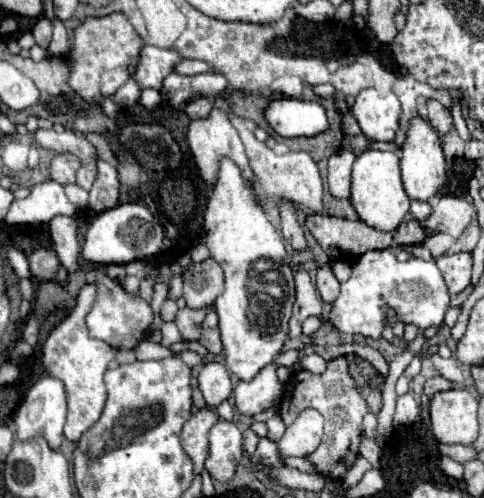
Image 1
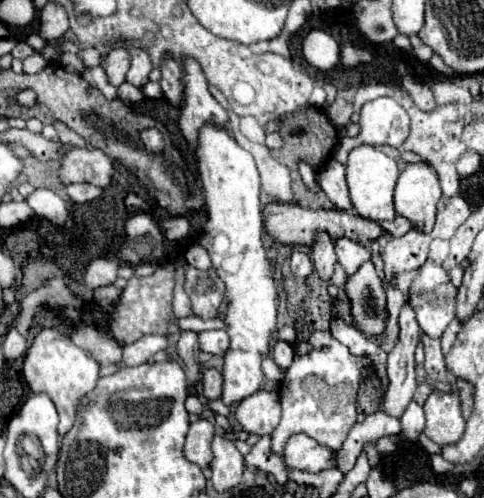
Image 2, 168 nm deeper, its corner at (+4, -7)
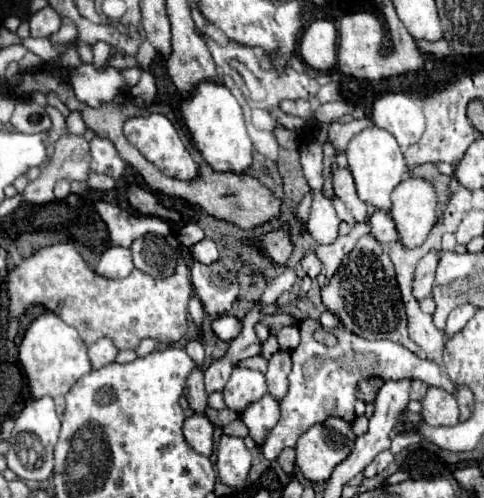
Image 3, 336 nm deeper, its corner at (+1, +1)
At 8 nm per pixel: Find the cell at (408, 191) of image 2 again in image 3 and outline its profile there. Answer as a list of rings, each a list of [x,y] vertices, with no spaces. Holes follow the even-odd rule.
[[[407,178],[393,190],[391,202],[389,216],[399,232],[399,242],[405,248],[421,246],[437,222],[437,200],[431,184],[423,178]]]

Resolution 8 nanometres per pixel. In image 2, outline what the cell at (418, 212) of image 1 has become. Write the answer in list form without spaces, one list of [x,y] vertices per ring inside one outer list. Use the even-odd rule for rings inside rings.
[[[396,216],[394,220],[384,222],[384,224],[380,224],[380,226],[382,226],[386,232],[390,232],[392,238],[396,238],[396,236],[404,236],[406,232],[412,230],[412,222],[410,222],[408,218],[404,218],[404,216]]]

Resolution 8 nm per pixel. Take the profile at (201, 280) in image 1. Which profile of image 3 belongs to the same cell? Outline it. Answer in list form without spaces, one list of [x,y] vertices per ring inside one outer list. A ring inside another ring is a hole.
[[[193,262],[191,282],[209,312],[209,316],[221,316],[229,312],[239,296],[239,282],[233,272],[229,272],[221,262],[201,264]]]

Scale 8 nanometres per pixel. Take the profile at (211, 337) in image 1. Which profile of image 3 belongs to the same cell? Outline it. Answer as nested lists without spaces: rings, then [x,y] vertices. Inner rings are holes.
[[[223,314],[219,318],[213,320],[213,332],[221,338],[221,340],[233,340],[239,336],[241,332],[241,320],[237,316],[231,314]]]

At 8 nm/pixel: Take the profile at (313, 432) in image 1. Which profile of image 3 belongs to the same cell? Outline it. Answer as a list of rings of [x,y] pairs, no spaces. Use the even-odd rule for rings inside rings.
[[[327,418],[325,420],[325,432],[323,432],[323,424],[315,424],[311,426],[297,442],[295,450],[297,450],[297,468],[299,472],[303,472],[303,476],[311,482],[327,482],[333,468],[343,462],[353,446],[355,446],[355,434],[351,430],[351,424],[345,422],[343,418]]]

